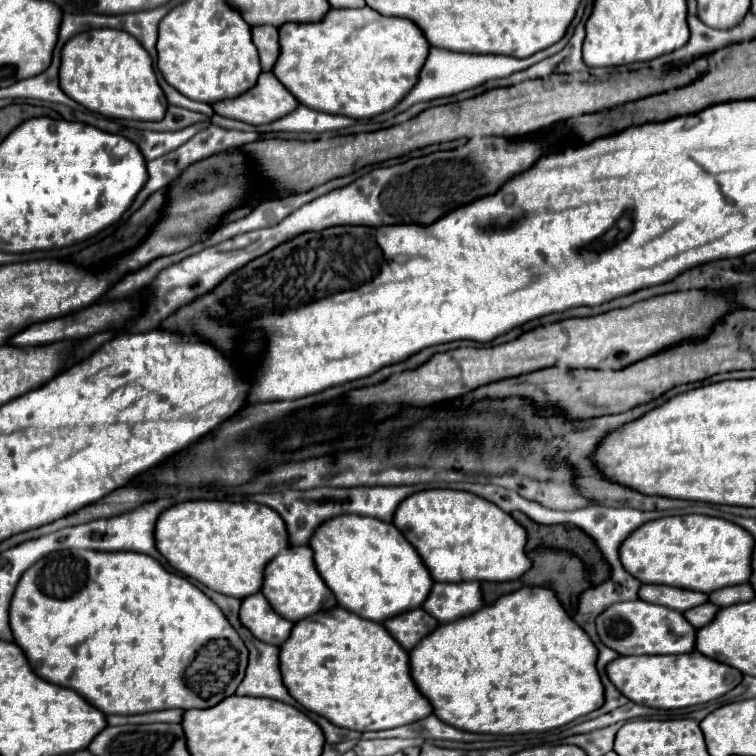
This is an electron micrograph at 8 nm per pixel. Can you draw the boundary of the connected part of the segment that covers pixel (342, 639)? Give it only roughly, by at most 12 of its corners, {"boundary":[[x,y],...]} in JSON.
{"boundary":[[346,608],[294,624],[288,692],[348,730],[432,714],[390,632]]}

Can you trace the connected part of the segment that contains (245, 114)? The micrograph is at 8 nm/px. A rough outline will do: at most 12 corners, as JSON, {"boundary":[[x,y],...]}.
{"boundary":[[272,72],[212,108],[260,126],[288,116],[300,102]]}

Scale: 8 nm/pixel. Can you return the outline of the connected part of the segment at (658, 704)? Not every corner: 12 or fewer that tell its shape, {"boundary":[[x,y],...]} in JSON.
{"boundary":[[700,652],[620,656],[608,678],[660,710],[706,704],[742,672]]}

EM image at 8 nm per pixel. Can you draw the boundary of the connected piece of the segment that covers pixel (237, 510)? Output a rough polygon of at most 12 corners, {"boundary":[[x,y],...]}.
{"boundary":[[182,502],[160,514],[172,568],[244,600],[286,550],[256,502]]}

